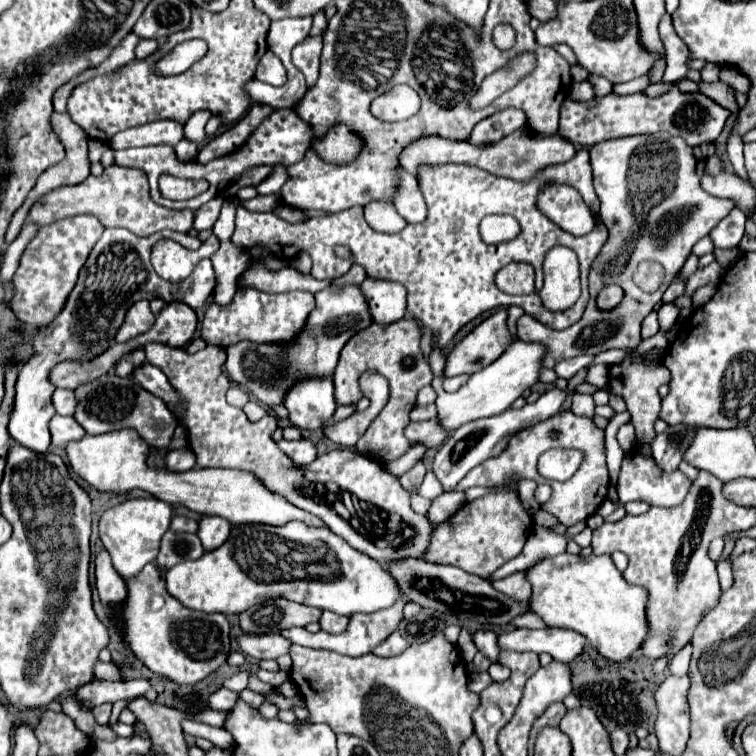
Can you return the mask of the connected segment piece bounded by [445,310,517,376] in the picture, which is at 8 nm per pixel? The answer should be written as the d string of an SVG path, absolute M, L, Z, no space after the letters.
M497 310L447 356L445 376L475 374L495 362L517 338L507 328L507 310Z

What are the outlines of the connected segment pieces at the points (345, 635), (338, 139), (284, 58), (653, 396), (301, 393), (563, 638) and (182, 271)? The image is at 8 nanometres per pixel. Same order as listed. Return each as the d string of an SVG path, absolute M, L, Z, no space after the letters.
M397 600L387 610L379 610L373 614L353 614L349 618L347 630L343 630L341 634L327 634L323 630L319 630L317 634L311 634L305 628L287 628L283 632L283 636L287 636L293 644L299 644L299 646L307 646L307 648L315 648L315 650L331 650L331 652L339 652L339 654L347 654L347 656L363 656L363 654L373 652L383 640L387 640L399 628L399 624L403 620L403 606L405 606L405 600Z
M335 124L327 136L317 138L311 148L317 152L317 156L329 164L347 164L353 162L359 152L363 150L365 140L355 134L347 124Z
M283 18L271 22L271 30L267 36L267 46L271 52L275 52L287 70L297 70L297 72L287 72L287 74L302 74L292 63L291 51L293 46L303 42L309 34L311 28L311 18Z
M631 356L621 364L609 368L609 386L615 394L621 394L625 398L639 444L651 444L651 440L655 440L657 436L653 428L655 422L659 420L659 408L661 408L661 396L657 390L661 384L667 384L667 382L669 382L669 370L663 364L645 366L643 356Z
M317 378L295 384L285 396L289 420L301 430L317 430L327 424L337 408L333 398L333 380Z
M519 628L513 632L505 632L499 636L501 650L515 652L535 652L535 654L551 654L557 662L571 662L587 644L587 640L573 632L561 628L537 628L527 630Z
M211 234L196 252L183 248L171 239L161 239L151 250L151 264L161 278L177 283L189 277L194 267L202 259L210 258L217 248L219 238L215 234Z

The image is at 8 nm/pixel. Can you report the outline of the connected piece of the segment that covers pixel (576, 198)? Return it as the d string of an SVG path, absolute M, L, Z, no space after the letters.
M547 184L539 192L539 212L563 230L583 236L595 228L595 218L575 188L567 184Z

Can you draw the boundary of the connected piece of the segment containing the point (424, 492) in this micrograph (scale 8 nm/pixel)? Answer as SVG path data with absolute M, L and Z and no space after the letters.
M429 470L429 472L427 472L427 476L425 476L425 480L423 480L423 484L421 484L421 488L419 488L419 496L435 500L441 492L443 492L441 484L439 484L439 482L437 482L437 478L433 476L433 472Z

